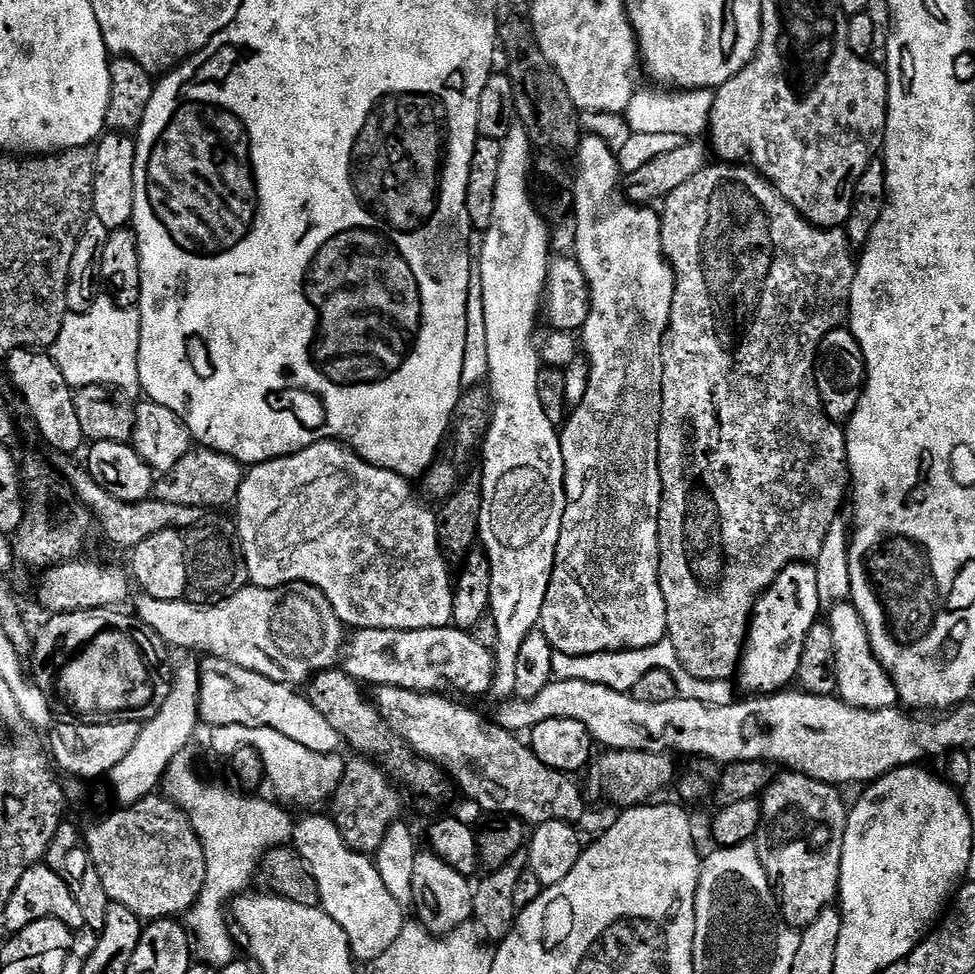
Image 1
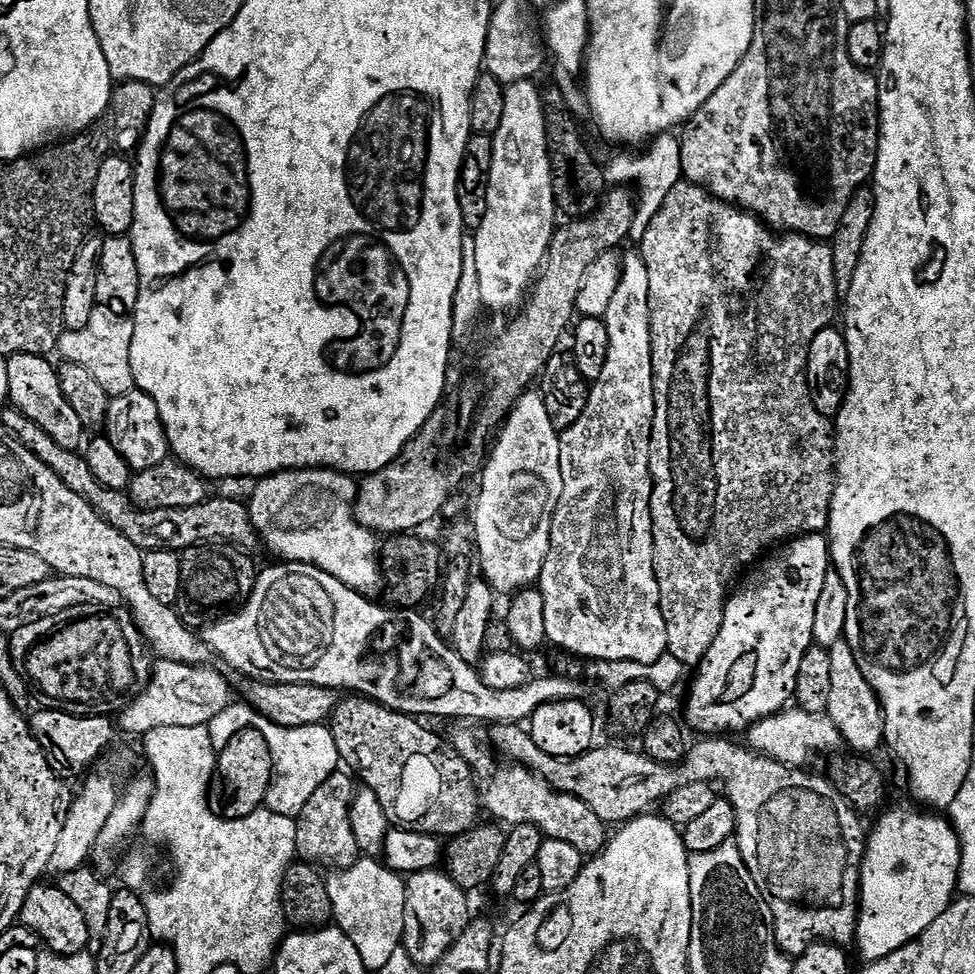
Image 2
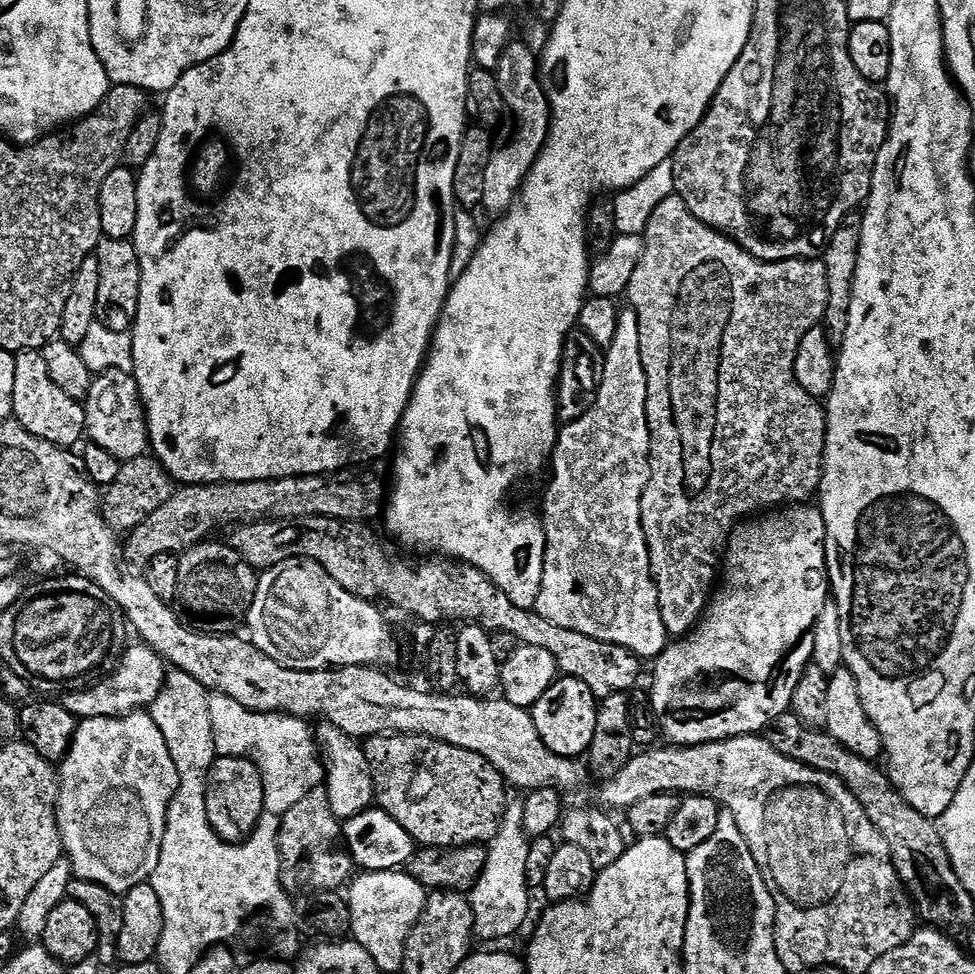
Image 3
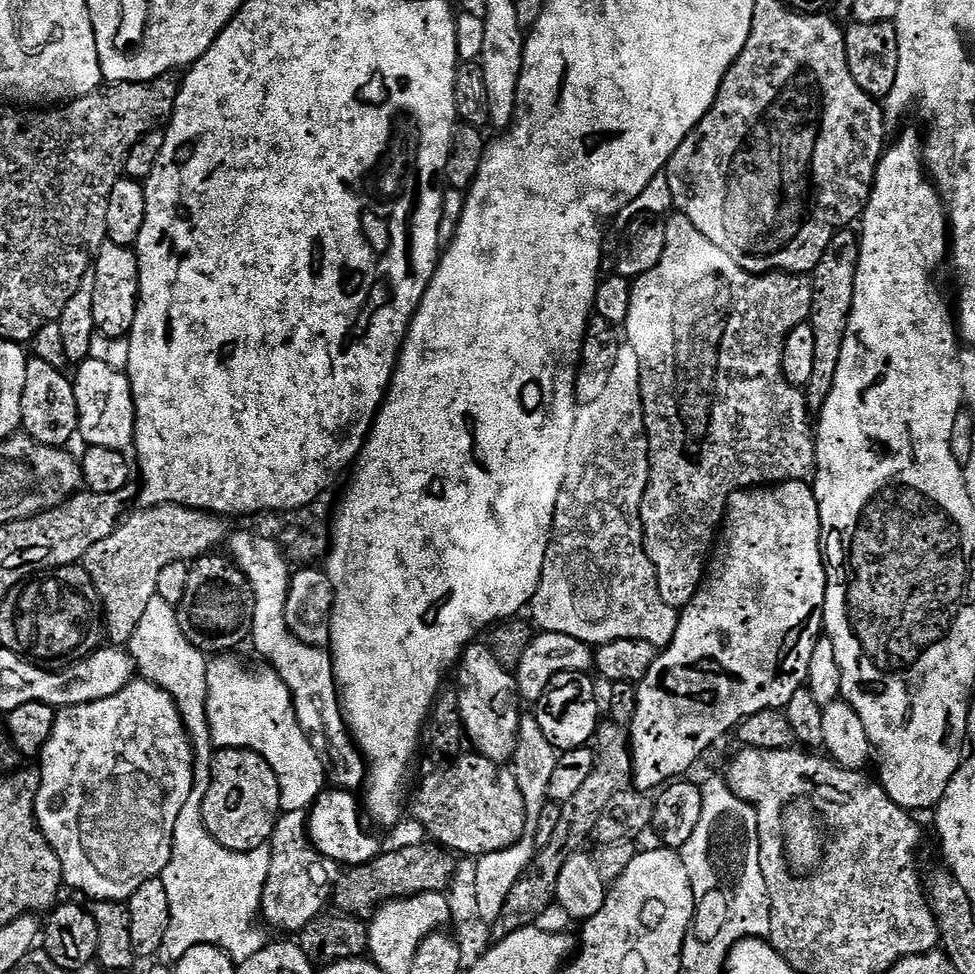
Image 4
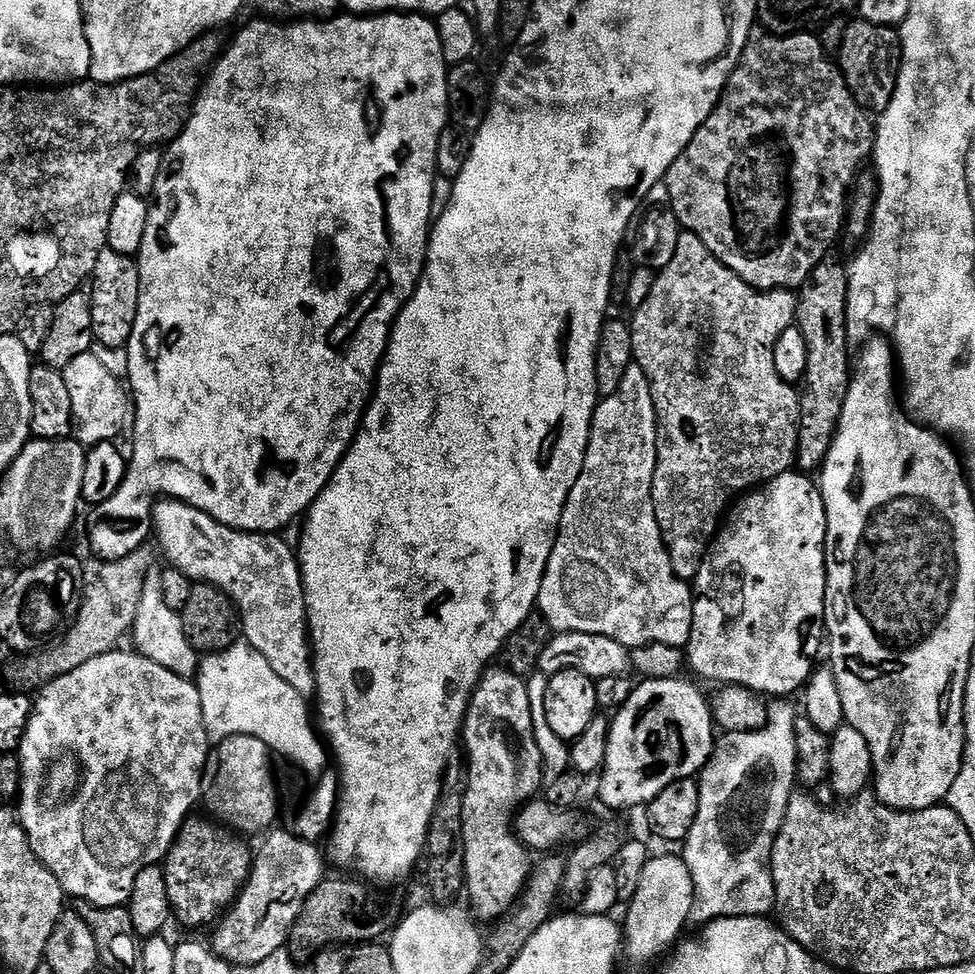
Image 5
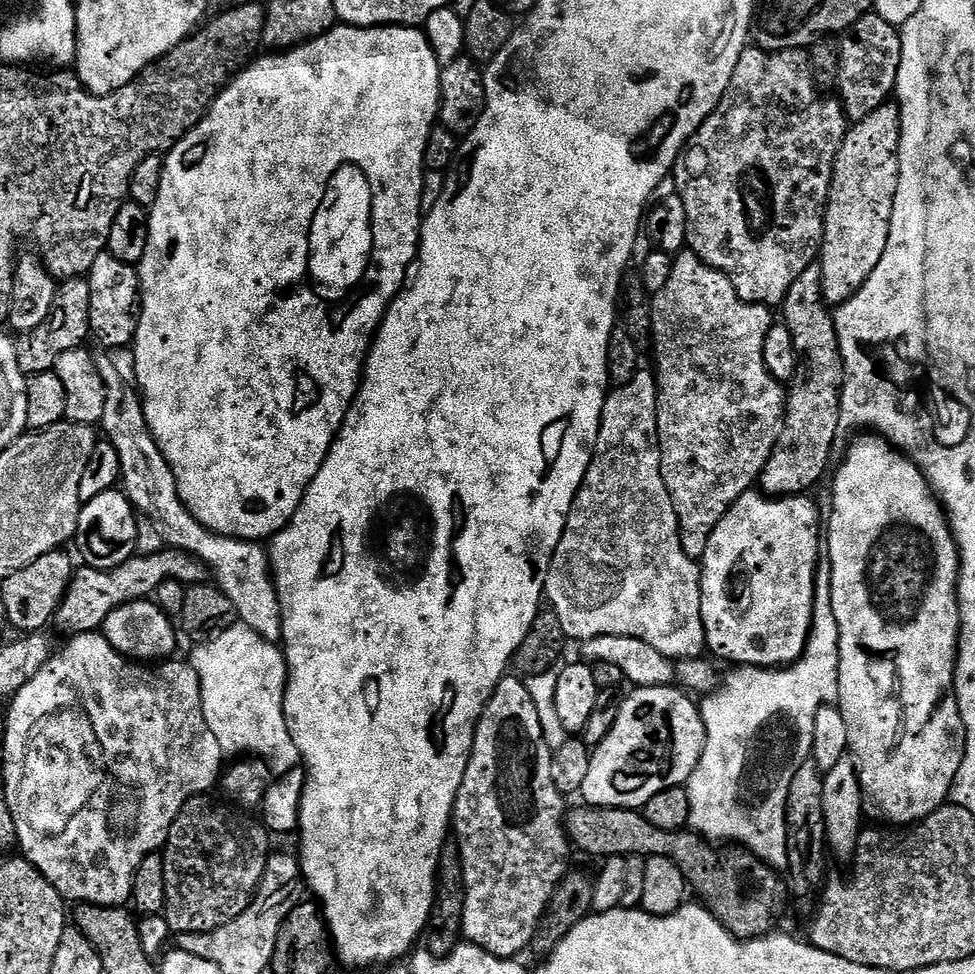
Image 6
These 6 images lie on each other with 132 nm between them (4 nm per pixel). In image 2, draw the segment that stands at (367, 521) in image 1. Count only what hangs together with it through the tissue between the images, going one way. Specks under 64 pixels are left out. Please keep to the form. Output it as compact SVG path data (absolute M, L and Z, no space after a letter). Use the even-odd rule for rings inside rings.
M291 468L288 472L276 472L255 481L252 501L247 501L250 518L259 539L268 543L270 551L283 563L312 564L332 574L355 592L374 598L382 586L382 570L378 562L377 535L362 527L356 520L357 481L347 472L335 472L333 468Z

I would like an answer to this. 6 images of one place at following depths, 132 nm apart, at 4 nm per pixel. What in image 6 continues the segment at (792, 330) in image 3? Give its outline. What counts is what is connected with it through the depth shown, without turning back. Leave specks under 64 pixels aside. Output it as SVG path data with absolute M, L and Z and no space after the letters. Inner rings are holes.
M684 250L673 259L673 269L670 270L670 278L666 286L658 290L652 296L652 338L650 348L656 351L656 421L658 422L658 438L660 439L660 469L662 478L666 482L666 490L674 502L674 510L678 514L680 523L680 545L686 554L693 558L703 558L706 554L706 546L710 542L710 533L714 526L718 526L720 519L730 510L730 506L736 499L749 491L759 481L764 473L766 462L772 456L776 443L780 441L780 434L784 430L784 414L786 411L786 388L781 381L775 380L766 370L766 358L762 358L762 346L764 336L768 333L768 327L774 322L773 309L762 304L746 304L740 299L740 295L734 290L734 286L724 273L716 268L711 268L706 262L702 262L691 250Z

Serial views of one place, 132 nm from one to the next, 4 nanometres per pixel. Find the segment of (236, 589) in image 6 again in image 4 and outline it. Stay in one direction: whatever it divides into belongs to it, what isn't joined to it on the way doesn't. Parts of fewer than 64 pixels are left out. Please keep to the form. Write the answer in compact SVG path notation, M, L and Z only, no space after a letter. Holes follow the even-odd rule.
M233 531L226 541L226 552L232 563L246 574L254 594L250 644L256 647L257 654L268 663L265 665L276 673L291 693L295 717L322 762L327 783L341 791L357 791L356 788L367 779L367 764L345 726L331 653L299 641L286 622L292 569L281 545L279 548L268 536Z

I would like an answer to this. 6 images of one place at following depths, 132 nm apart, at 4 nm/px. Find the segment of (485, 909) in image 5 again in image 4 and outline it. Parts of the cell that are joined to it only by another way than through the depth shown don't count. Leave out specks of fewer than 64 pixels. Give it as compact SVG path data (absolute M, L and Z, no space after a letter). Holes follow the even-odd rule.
M484 642L468 645L458 661L459 672L459 714L465 737L470 741L471 747L473 744L476 747L473 749L486 759L497 762L511 761L515 754L522 717L522 699L515 675L494 658L494 654Z

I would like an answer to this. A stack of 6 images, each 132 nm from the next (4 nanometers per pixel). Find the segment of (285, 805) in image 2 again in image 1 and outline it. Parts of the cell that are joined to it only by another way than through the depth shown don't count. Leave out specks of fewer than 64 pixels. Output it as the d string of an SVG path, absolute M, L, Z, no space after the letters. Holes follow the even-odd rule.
M222 726L212 728L210 731L210 746L220 756L231 758L235 755L238 749L245 745L251 744L253 748L259 749L263 757L266 757L266 776L271 782L272 788L281 796L279 799L285 805L293 804L296 808L308 808L304 810L312 810L315 804L320 804L327 801L338 790L338 786L344 777L344 766L346 763L345 757L337 753L315 753L314 750L308 749L306 746L299 745L298 742L288 740L281 733L278 733L273 728L258 728L253 731L248 727L238 726Z

